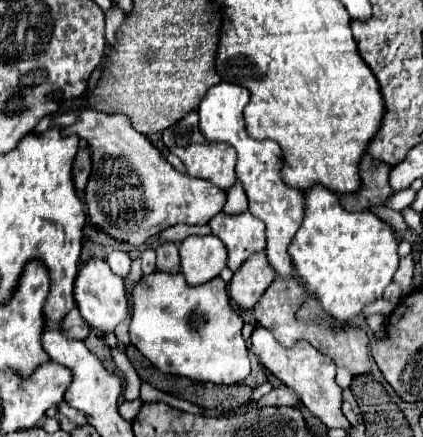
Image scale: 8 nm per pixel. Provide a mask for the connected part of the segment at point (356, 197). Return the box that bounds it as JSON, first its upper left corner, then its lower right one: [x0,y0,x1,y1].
[338,156,392,212]

